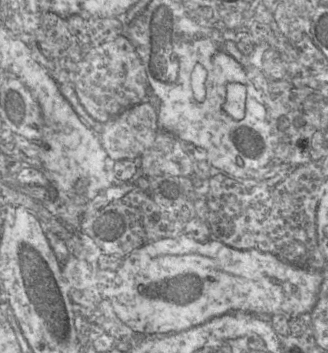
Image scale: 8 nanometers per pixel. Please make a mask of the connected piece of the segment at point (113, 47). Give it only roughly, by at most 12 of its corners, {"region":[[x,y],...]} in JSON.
{"region":[[123,34],[85,50],[73,87],[103,124],[147,102]]}

